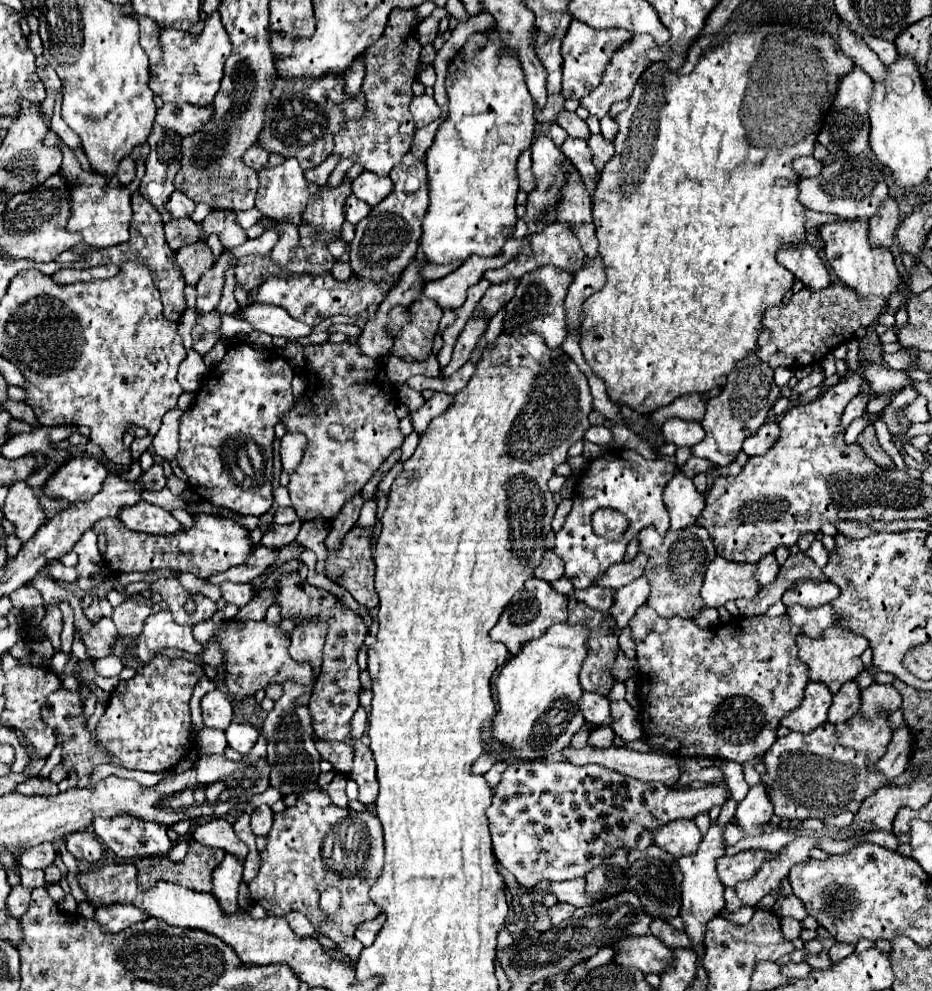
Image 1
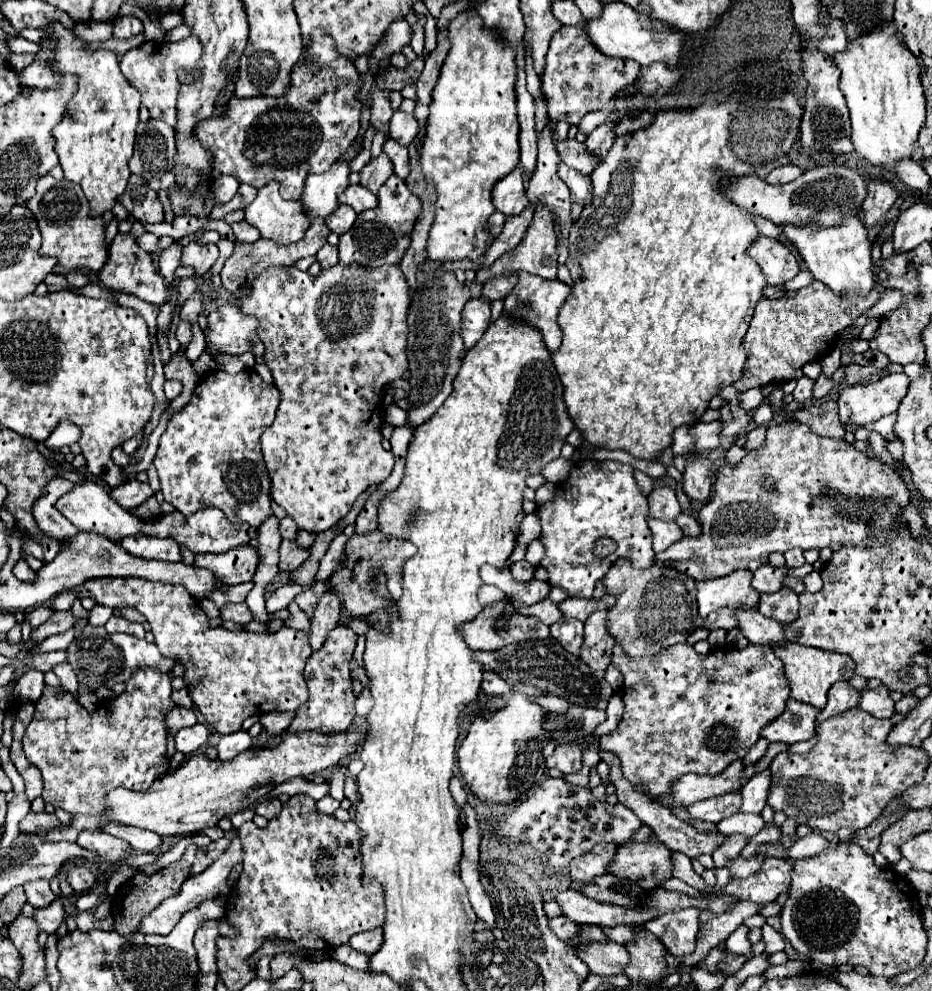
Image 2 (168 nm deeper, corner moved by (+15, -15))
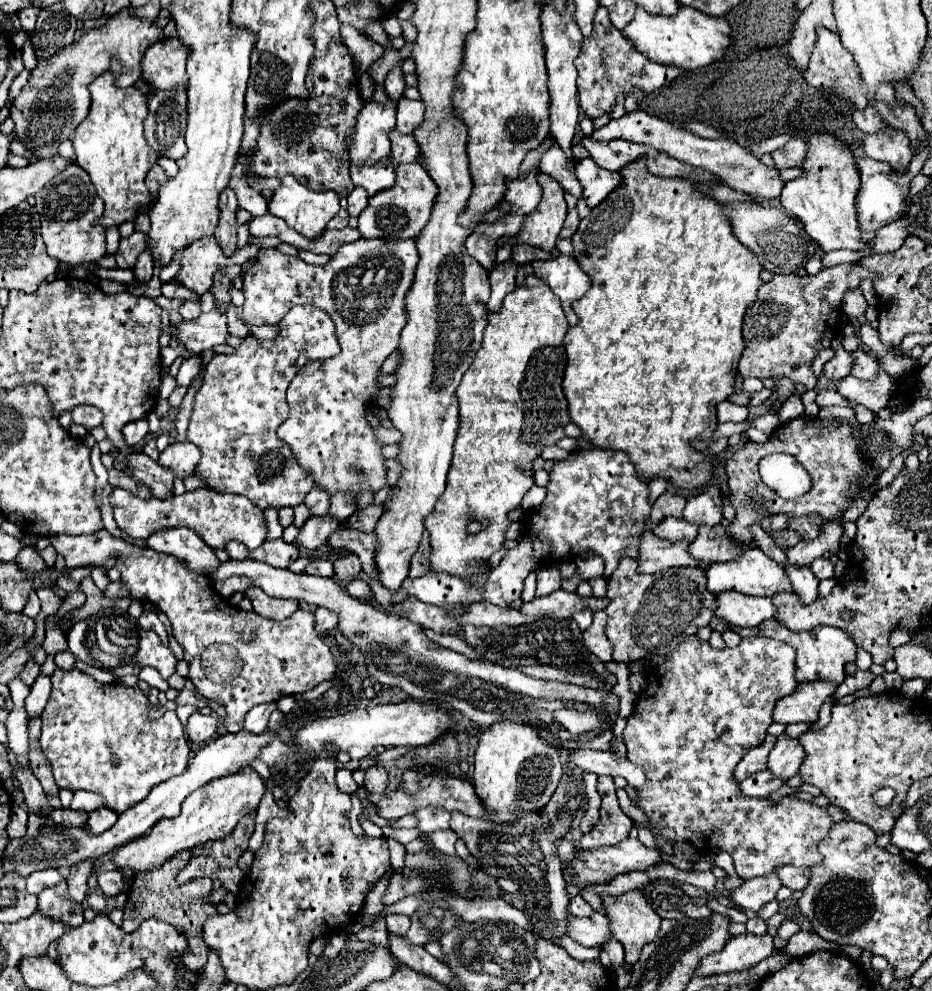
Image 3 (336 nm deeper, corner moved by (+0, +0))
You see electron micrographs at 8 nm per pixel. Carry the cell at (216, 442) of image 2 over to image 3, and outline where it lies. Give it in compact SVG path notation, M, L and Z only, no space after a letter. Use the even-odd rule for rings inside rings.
M295 306L295 308L291 308L291 310L285 314L285 318L279 322L279 326L281 326L281 334L279 334L275 340L257 340L255 336L247 336L245 342L237 348L235 354L229 354L229 356L217 354L217 356L213 356L213 360L207 364L205 380L203 380L201 388L197 390L197 394L195 394L193 412L191 412L191 418L189 418L187 438L185 438L187 442L193 442L193 444L199 446L199 450L201 450L201 460L199 460L199 464L197 464L197 468L195 468L195 474L201 476L201 478L205 478L205 486L207 486L207 488L211 488L211 490L215 490L215 492L235 492L235 494L247 496L247 498L249 498L257 508L261 508L261 510L267 510L267 508L277 508L277 510L279 510L279 508L287 508L287 506L289 506L289 508L295 508L295 506L299 506L299 504L303 502L303 496L311 490L311 480L307 480L307 472L303 472L303 468L299 468L299 464L295 464L295 458L291 456L291 450L287 448L287 444L283 444L283 440L277 438L275 430L277 430L279 424L283 424L283 420L287 420L289 406L287 406L287 402L285 402L285 390L287 390L289 382L295 378L299 366L303 366L307 360L317 360L317 358L323 360L323 358L331 358L331 356L339 354L339 344L337 344L335 334L333 334L331 318L329 318L323 310L319 310L319 308L315 308L315 306Z

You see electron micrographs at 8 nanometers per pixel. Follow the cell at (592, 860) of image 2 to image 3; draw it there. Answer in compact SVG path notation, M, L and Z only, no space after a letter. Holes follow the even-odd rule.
M599 776L597 780L597 792L603 798L601 804L601 818L599 824L581 838L581 848L593 850L593 848L603 848L603 846L613 846L625 840L633 828L633 822L629 816L623 814L619 808L617 796L615 796L615 786L611 776Z

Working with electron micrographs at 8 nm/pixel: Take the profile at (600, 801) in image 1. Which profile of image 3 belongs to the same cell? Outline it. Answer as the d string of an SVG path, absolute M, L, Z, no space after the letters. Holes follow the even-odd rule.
M763 770L763 772L757 772L757 774L749 776L747 780L743 780L739 784L739 792L749 798L767 798L781 784L783 784L783 780L775 780L775 776L771 776L771 772Z

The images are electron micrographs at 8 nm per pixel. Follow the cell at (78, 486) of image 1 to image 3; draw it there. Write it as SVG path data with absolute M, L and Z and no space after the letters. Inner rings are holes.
M115 486L109 496L109 502L119 530L137 540L147 540L151 532L163 528L177 528L177 526L187 526L195 530L211 548L223 548L229 540L239 540L253 550L259 548L267 538L267 524L263 510L255 508L251 500L239 494L221 494L221 492L211 492L209 488L199 488L193 492L185 492L181 496L171 496L167 500L155 500L155 498L143 500L131 494L129 490Z

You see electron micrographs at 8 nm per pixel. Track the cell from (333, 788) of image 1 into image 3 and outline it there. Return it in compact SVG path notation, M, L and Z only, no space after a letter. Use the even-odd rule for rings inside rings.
M347 768L337 770L337 786L341 792L347 792L347 794L353 794L357 790L357 784L351 776L351 770L347 770Z

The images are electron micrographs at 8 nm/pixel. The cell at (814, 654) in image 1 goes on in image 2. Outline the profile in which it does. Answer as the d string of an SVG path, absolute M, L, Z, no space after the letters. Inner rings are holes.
M788 643L788 647L772 647L772 649L774 649L776 657L784 663L786 679L790 685L790 697L796 701L810 703L818 709L824 707L826 693L834 683L848 681L854 675L854 661L842 653L822 651L822 649L806 647L806 645L798 645L798 643Z

